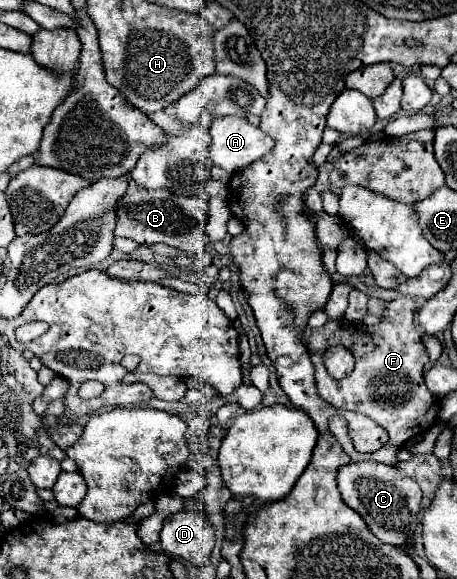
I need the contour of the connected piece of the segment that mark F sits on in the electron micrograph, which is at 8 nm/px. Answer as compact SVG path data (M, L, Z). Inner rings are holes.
M400 296L386 306L382 322L376 328L368 328L360 322L326 322L320 328L312 330L308 340L310 360L316 368L316 388L318 396L332 404L334 408L354 410L370 416L378 426L388 432L388 442L376 452L362 453L355 450L348 436L346 420L342 416L333 416L329 421L329 429L341 444L343 450L352 460L376 460L388 466L398 464L398 450L414 436L424 434L438 418L440 404L426 390L422 378L422 366L426 364L428 352L420 340L420 332L414 326L414 300L408 296ZM332 346L346 346L354 360L354 372L344 380L334 380L324 368L324 354Z

